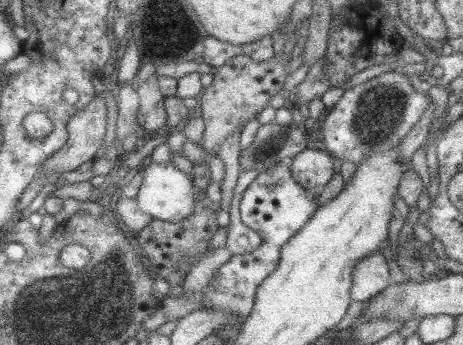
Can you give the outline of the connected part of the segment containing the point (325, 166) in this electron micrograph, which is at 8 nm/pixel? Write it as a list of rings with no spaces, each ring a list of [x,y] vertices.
[[[306,148],[288,161],[293,179],[308,191],[322,191],[335,176],[333,157],[326,152],[314,148]]]

